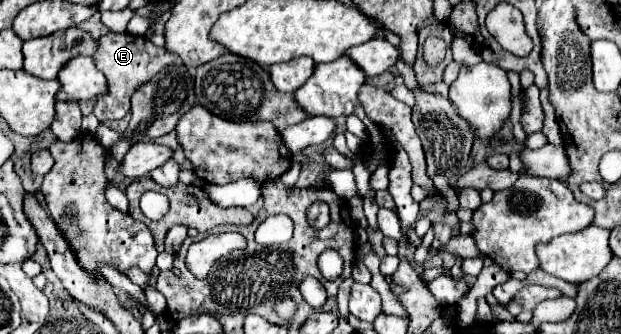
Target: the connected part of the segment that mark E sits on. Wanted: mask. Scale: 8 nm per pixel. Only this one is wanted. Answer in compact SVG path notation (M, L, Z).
M108 32L106 36L98 38L98 42L100 42L100 52L96 52L94 62L108 80L108 94L104 98L98 98L94 106L94 114L100 122L124 118L130 112L130 96L134 94L134 90L144 80L150 80L154 74L158 74L164 66L180 60L176 54L154 46L148 38L134 36L130 32L118 32L118 34Z

